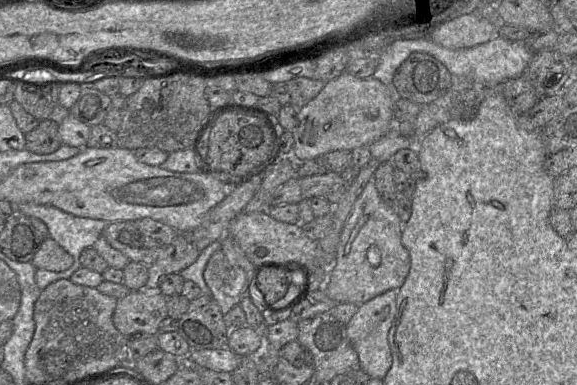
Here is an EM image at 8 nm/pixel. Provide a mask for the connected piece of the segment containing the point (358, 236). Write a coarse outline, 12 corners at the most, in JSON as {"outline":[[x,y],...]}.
{"outline":[[373,178],[323,286],[361,305],[404,283],[403,223]]}

